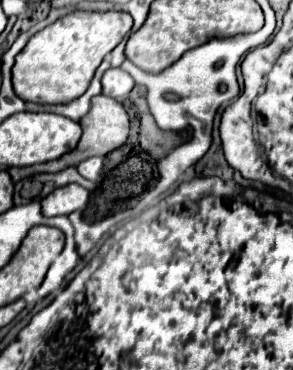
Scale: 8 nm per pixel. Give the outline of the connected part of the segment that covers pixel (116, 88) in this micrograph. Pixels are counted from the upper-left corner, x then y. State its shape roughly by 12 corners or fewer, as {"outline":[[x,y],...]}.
{"outline":[[110,68],[102,76],[102,94],[124,98],[134,80],[122,68]]}

